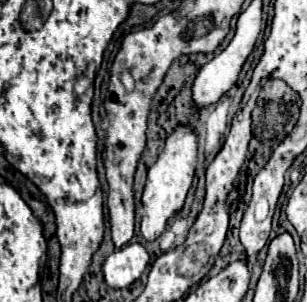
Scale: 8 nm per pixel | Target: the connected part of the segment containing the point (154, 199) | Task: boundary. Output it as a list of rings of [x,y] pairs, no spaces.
[[[178,126],[168,136],[166,146],[160,152],[156,164],[150,166],[148,180],[146,180],[144,194],[142,194],[144,218],[140,222],[141,235],[146,241],[156,240],[164,232],[168,218],[174,216],[184,206],[184,198],[192,184],[194,170],[196,170],[196,150],[198,150],[198,142],[196,142],[196,134],[192,132],[192,128]]]

